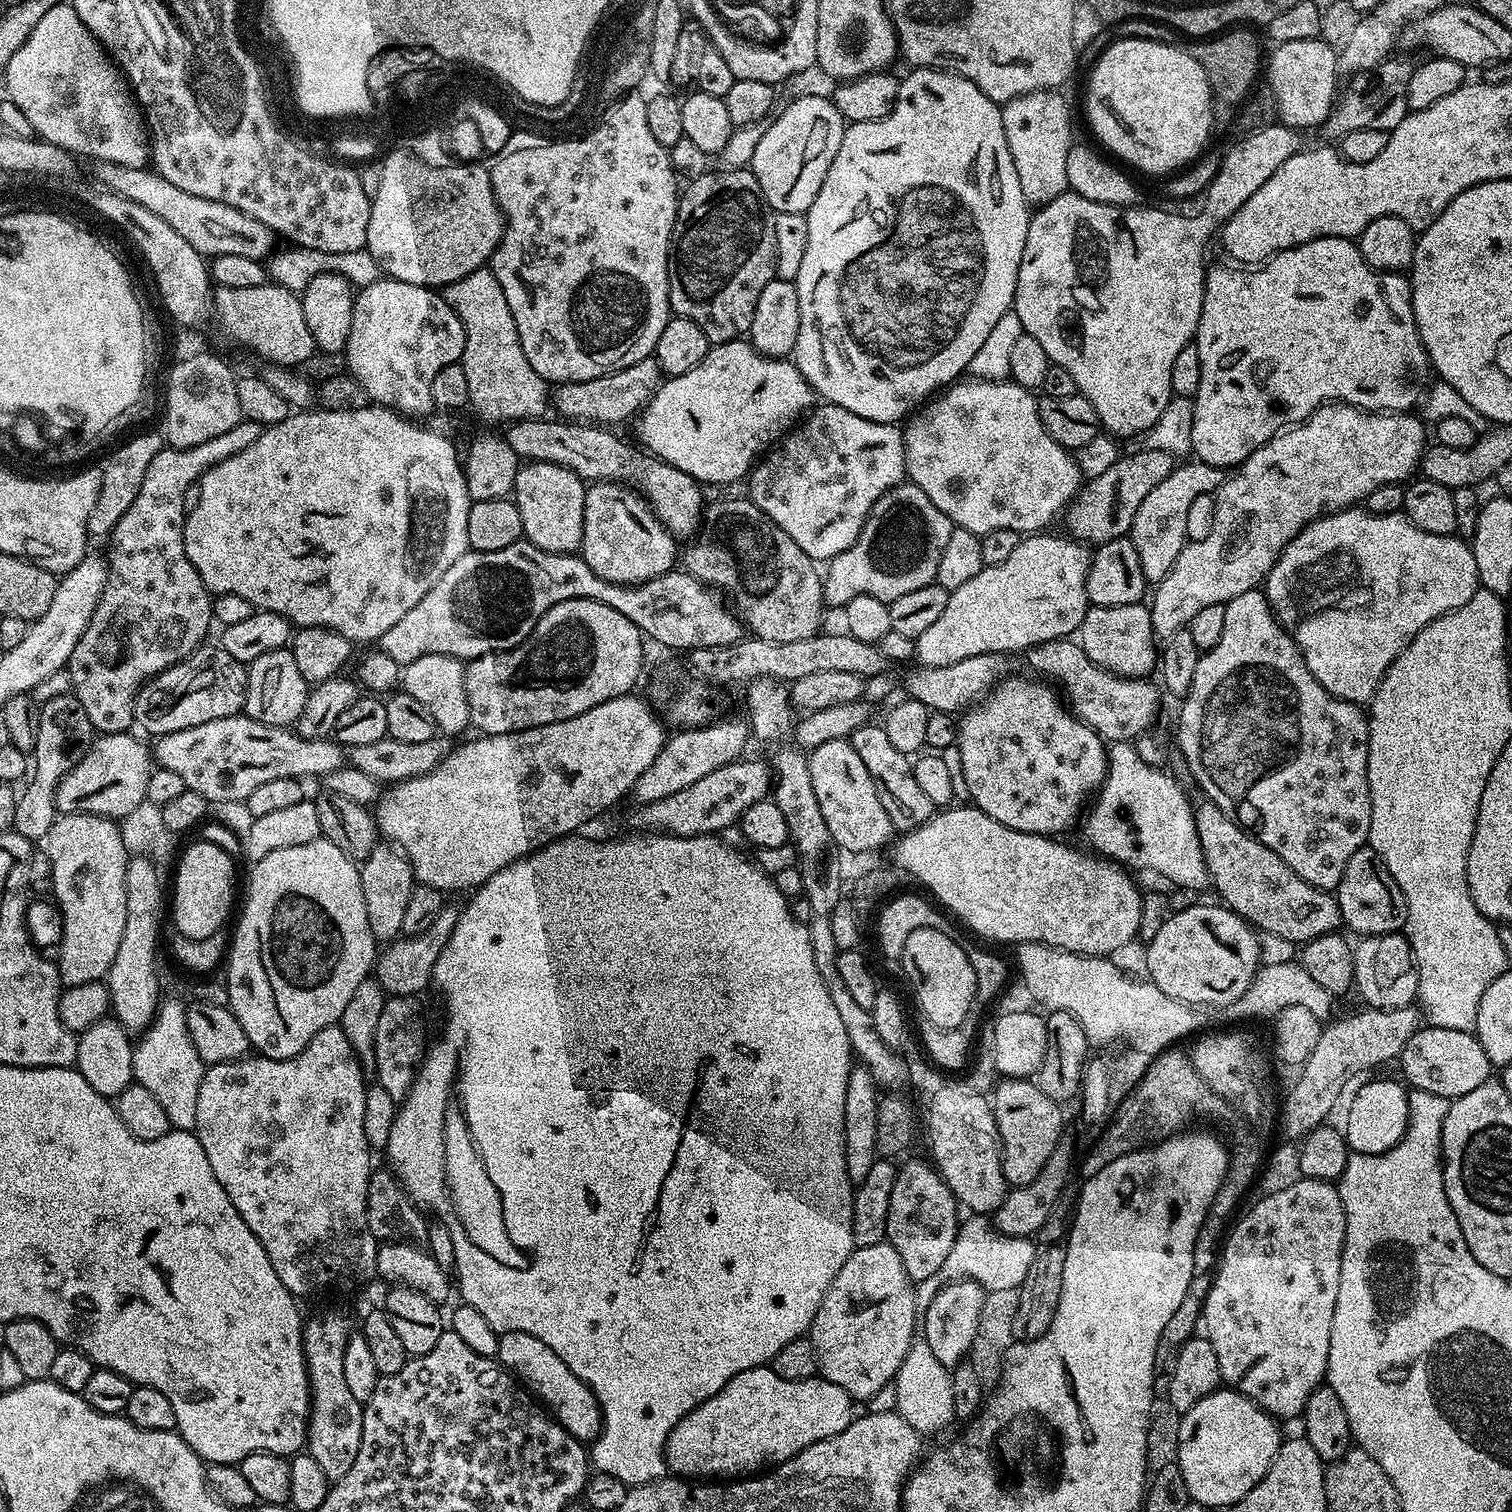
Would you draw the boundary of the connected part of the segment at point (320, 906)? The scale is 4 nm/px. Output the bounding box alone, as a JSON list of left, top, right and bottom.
[226,838,378,1060]

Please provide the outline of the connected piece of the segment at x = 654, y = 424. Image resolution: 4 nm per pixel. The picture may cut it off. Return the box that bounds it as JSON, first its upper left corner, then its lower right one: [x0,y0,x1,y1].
[636,338,813,485]

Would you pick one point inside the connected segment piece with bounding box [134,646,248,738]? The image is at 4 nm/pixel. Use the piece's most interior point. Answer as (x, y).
(217, 687)

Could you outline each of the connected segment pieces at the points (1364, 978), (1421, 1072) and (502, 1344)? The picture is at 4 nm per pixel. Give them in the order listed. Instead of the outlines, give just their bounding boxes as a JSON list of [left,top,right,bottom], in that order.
[[1353,932,1420,1009],[1398,1026,1494,1098],[495,1332,604,1442]]

